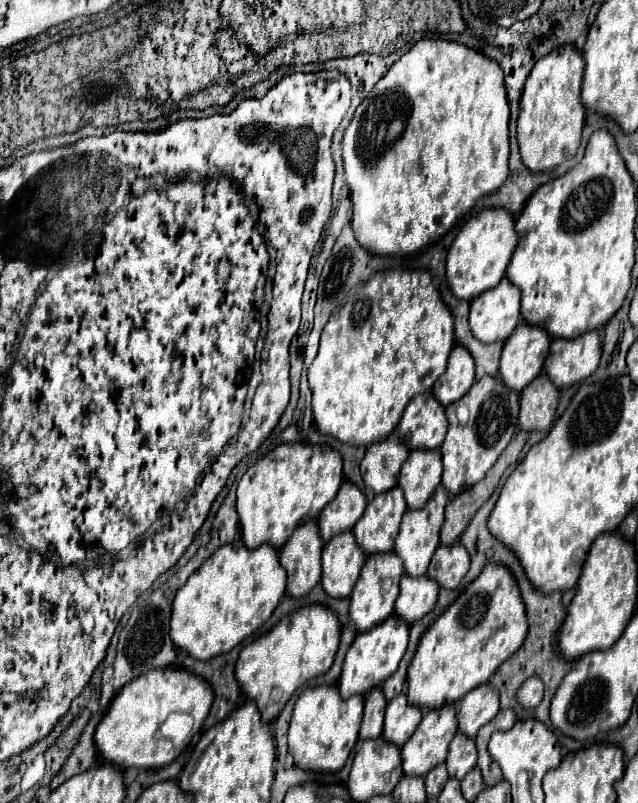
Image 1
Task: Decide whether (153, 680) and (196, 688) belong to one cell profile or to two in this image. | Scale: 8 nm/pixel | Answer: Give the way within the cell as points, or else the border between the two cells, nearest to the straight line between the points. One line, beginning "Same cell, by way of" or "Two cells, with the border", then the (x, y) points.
Same cell, by way of (183, 700)

